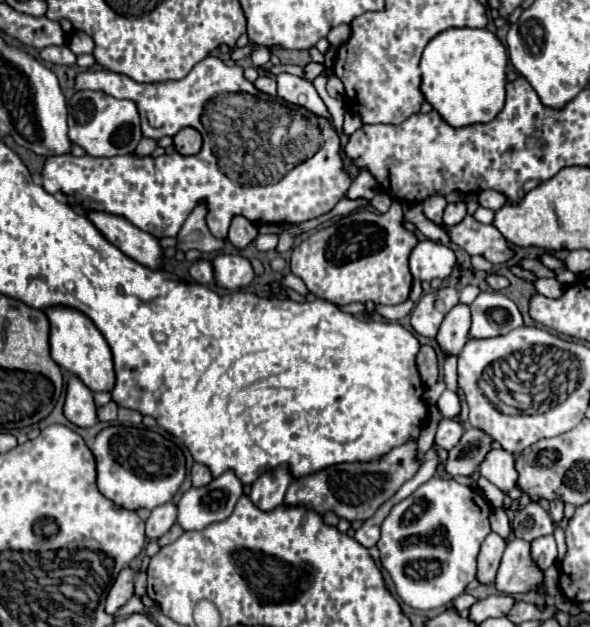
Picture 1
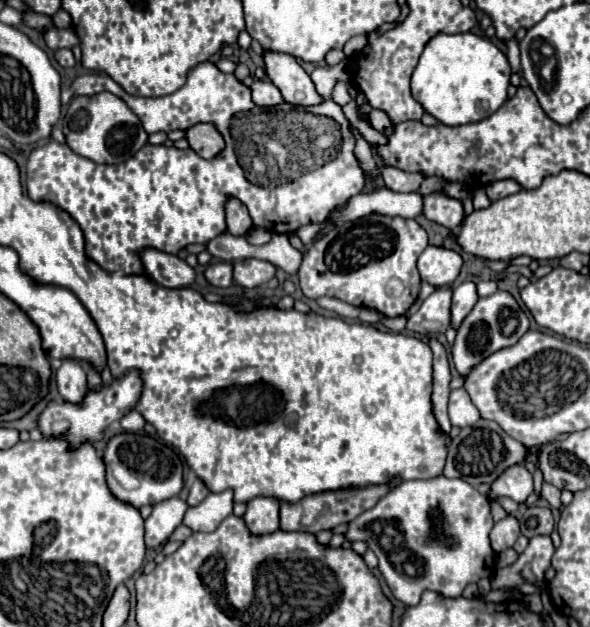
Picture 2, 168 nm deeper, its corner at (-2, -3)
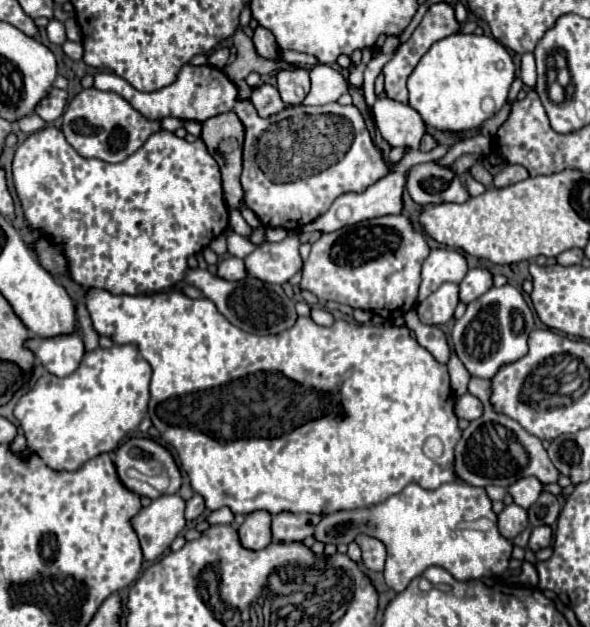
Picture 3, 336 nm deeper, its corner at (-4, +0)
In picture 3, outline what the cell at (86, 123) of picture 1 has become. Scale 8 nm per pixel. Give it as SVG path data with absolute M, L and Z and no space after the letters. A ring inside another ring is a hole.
M84 89L80 91L62 115L62 133L66 141L86 159L100 159L108 163L120 163L140 149L150 135L160 131L158 121L148 121L142 117L126 99L114 91Z

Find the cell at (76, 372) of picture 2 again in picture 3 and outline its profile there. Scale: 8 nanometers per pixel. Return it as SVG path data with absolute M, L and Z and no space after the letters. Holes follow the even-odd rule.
M78 331L52 339L32 337L26 341L26 347L30 347L42 361L44 369L56 377L68 377L74 373L84 357L84 343Z

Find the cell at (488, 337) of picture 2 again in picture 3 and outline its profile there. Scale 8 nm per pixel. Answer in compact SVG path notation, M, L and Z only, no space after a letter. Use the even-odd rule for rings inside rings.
M512 285L490 287L482 297L468 303L462 319L456 321L452 331L454 351L472 377L490 379L502 365L512 363L528 353L526 339L532 329L534 315L520 291Z

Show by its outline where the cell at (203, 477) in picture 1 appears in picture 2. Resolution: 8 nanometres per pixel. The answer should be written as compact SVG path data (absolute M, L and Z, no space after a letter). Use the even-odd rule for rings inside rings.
M196 480L194 484L192 484L192 488L190 488L190 496L188 496L188 506L196 506L196 504L200 504L206 496L210 494L210 490L204 486L204 482L202 480Z

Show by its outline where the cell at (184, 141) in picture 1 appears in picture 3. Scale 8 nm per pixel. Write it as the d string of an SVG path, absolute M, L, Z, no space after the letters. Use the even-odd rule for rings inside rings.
M222 113L216 117L210 117L202 123L200 139L204 141L208 153L216 159L222 171L222 189L224 189L224 201L228 209L244 209L244 191L240 185L240 171L242 171L242 141L244 141L244 127L240 119L234 113Z

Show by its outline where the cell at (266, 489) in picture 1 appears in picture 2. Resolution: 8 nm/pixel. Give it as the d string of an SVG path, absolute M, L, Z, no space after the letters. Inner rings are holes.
M260 496L260 498L250 500L246 514L242 518L250 534L264 536L264 534L276 532L278 530L278 508L280 508L280 502L272 498Z

